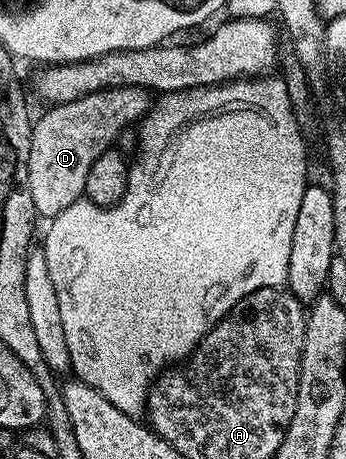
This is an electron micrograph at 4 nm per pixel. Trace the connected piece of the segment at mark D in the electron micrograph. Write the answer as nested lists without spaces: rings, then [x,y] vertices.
[[[114,87],[106,91],[94,91],[94,95],[86,95],[74,99],[70,103],[53,105],[45,108],[44,114],[38,116],[32,123],[32,138],[30,139],[30,159],[28,160],[28,190],[32,206],[36,208],[41,218],[56,217],[70,203],[84,197],[86,174],[94,164],[94,159],[106,150],[113,148],[124,128],[135,126],[141,119],[147,117],[150,108],[149,90],[138,87]]]

